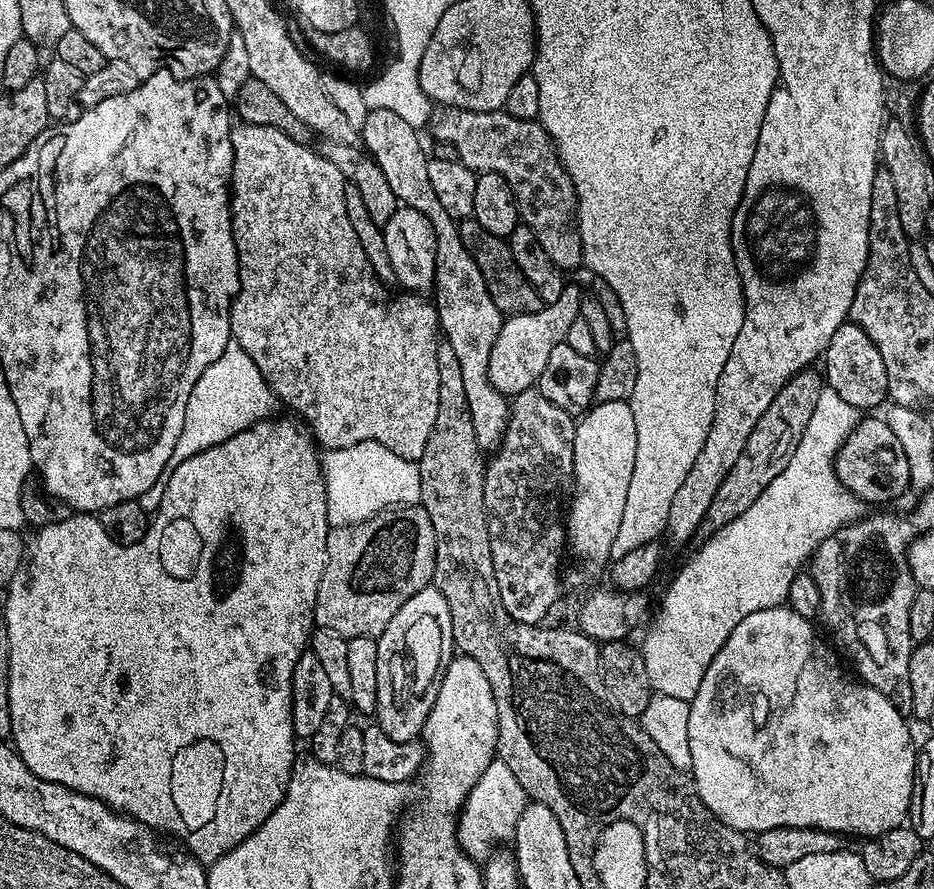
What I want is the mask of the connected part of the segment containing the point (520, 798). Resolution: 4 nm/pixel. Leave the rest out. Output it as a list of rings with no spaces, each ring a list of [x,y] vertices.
[[[498,758],[492,760],[490,766],[486,766],[482,778],[478,778],[478,782],[470,790],[463,808],[458,813],[456,839],[459,840],[461,849],[476,858],[479,857],[479,852],[487,853],[487,848],[499,840],[511,841],[516,834],[518,818],[529,800],[528,793],[518,782],[518,778],[514,778],[510,766],[506,766],[506,762]]]

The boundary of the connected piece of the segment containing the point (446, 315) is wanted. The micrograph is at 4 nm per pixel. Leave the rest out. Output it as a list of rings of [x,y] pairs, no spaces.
[[[369,110],[366,122],[358,130],[363,151],[372,157],[372,161],[386,174],[390,190],[394,190],[397,201],[405,208],[418,210],[430,222],[434,230],[436,247],[436,278],[434,281],[434,303],[440,319],[440,331],[443,339],[454,350],[462,369],[462,386],[466,390],[466,402],[470,405],[470,418],[474,418],[474,438],[478,438],[481,452],[488,454],[499,448],[508,425],[509,397],[504,396],[488,381],[490,350],[498,339],[498,330],[502,330],[506,317],[494,306],[490,290],[478,270],[478,262],[470,258],[470,250],[462,246],[460,226],[453,220],[442,202],[434,195],[430,186],[426,148],[420,145],[421,133],[410,122],[405,122],[391,110]]]

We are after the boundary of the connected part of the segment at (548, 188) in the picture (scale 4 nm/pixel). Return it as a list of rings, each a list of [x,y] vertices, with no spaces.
[[[437,107],[432,113],[430,129],[433,141],[450,142],[454,150],[458,150],[458,160],[467,168],[479,174],[481,172],[496,172],[510,186],[520,211],[520,219],[530,231],[542,242],[542,250],[561,270],[580,268],[584,262],[584,247],[580,237],[580,222],[576,218],[576,191],[572,179],[564,169],[564,163],[556,153],[556,146],[548,137],[548,132],[536,120],[514,118],[509,112],[479,112],[452,107]]]

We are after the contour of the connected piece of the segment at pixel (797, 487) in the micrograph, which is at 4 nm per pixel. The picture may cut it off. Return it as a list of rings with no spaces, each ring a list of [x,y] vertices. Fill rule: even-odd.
[[[824,386],[797,450],[791,455],[782,474],[774,478],[770,486],[738,518],[703,541],[700,549],[669,582],[668,593],[656,617],[655,612],[651,617],[652,625],[642,643],[646,674],[650,674],[650,682],[657,693],[691,702],[698,694],[698,686],[702,686],[702,678],[710,662],[714,662],[714,654],[718,654],[726,638],[730,638],[730,630],[734,630],[734,626],[738,626],[746,614],[754,614],[754,610],[781,607],[787,601],[790,582],[794,582],[798,573],[811,561],[817,546],[830,538],[830,534],[865,515],[864,501],[842,486],[835,461],[842,442],[856,429],[861,419],[861,409],[850,406],[850,402],[834,394],[832,388]]]

